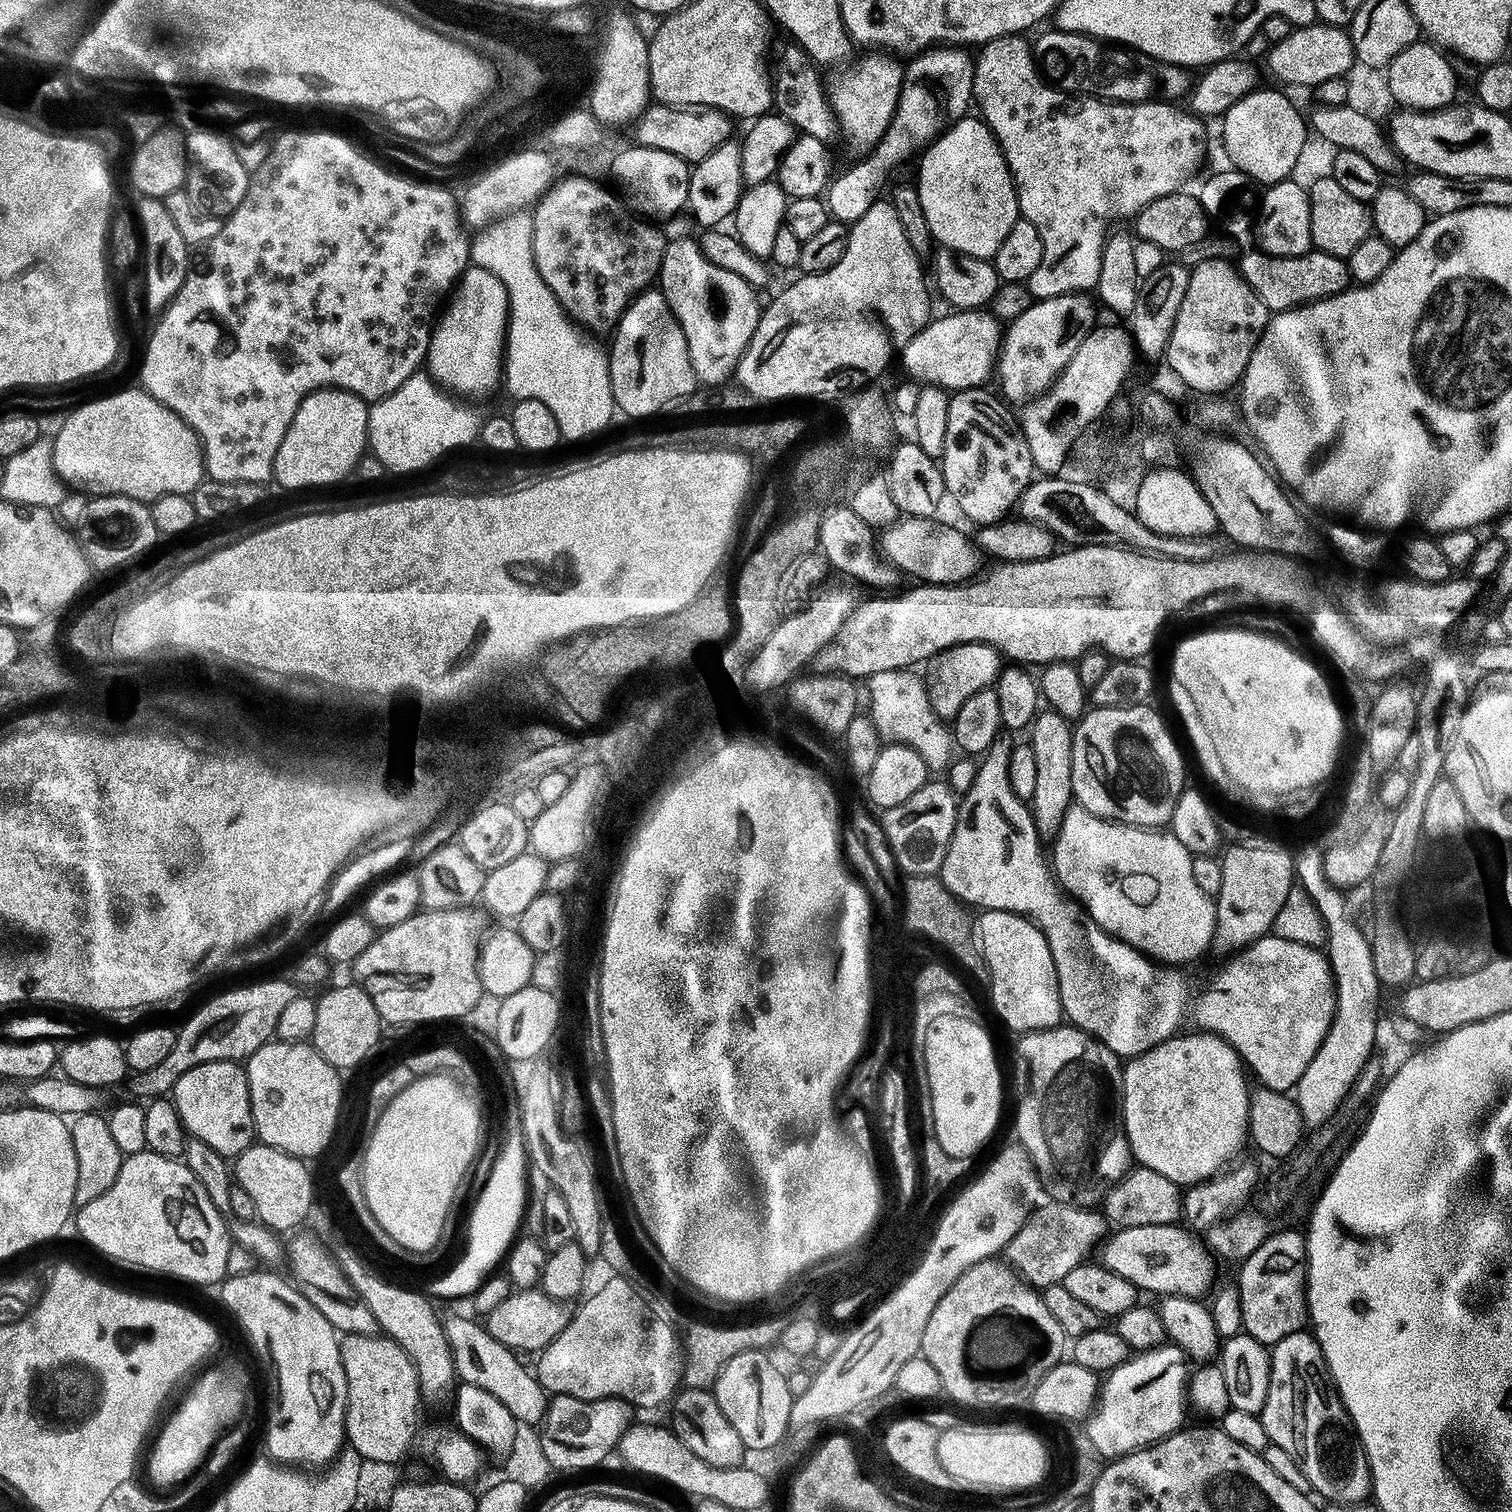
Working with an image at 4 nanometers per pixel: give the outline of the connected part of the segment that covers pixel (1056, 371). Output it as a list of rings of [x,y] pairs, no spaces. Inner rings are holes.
[[[1071,292],[1065,296],[1036,300],[1003,329],[994,365],[994,380],[1000,383],[999,395],[1009,405],[1027,404],[1059,378],[1066,362],[1074,358],[1074,350],[1078,350],[1089,332],[1097,327],[1097,305],[1094,300],[1092,305],[1091,299],[1091,295],[1083,292]]]

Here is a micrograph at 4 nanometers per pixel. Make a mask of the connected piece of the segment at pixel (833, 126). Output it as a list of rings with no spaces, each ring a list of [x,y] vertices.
[[[796,44],[786,47],[774,68],[773,99],[777,113],[784,116],[799,133],[814,136],[830,144],[839,139],[839,124],[828,102],[824,80],[820,78],[817,65],[809,55]]]

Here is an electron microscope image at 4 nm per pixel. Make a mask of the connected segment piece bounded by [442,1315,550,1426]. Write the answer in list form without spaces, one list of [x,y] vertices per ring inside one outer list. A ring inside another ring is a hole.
[[[445,1315],[442,1323],[446,1342],[450,1342],[450,1354],[454,1358],[457,1377],[465,1384],[479,1386],[494,1394],[494,1398],[498,1398],[498,1402],[502,1402],[502,1406],[506,1406],[506,1410],[510,1410],[510,1414],[514,1414],[521,1425],[539,1425],[548,1409],[550,1396],[536,1379],[533,1369],[529,1365],[527,1368],[515,1351],[492,1337],[480,1320]]]

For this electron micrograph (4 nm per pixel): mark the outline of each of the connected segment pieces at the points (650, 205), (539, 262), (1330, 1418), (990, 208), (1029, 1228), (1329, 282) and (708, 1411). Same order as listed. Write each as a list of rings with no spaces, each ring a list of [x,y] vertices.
[[[631,147],[622,149],[612,160],[612,172],[617,182],[624,187],[623,195],[629,201],[632,199],[637,204],[635,207],[648,218],[672,216],[679,208],[683,209],[688,202],[690,165],[666,150]]]
[[[568,176],[565,180],[564,177],[557,179],[551,190],[531,209],[532,225],[534,226],[534,234],[532,235],[534,266],[538,266],[538,274],[542,274],[542,282],[546,282],[546,286],[550,286],[550,290],[554,290],[554,298],[558,298],[558,302],[562,305],[564,311],[568,313],[568,317],[571,320],[575,320],[581,328],[592,334],[601,334],[600,332],[611,333],[615,329],[616,324],[620,321],[620,315],[628,308],[630,301],[645,291],[651,285],[648,284],[651,280],[653,283],[659,277],[660,263],[664,257],[664,249],[666,247],[666,236],[663,236],[652,225],[655,223],[641,218],[635,211],[632,211],[633,213],[627,212],[624,209],[625,201],[619,195],[617,196],[610,189],[603,188],[598,181],[591,180],[588,176]]]
[[[1301,1330],[1294,1334],[1286,1334],[1276,1344],[1271,1345],[1270,1355],[1270,1390],[1266,1398],[1266,1406],[1260,1411],[1262,1426],[1266,1426],[1266,1434],[1271,1443],[1282,1446],[1294,1462],[1302,1466],[1302,1474],[1310,1478],[1310,1486],[1318,1497],[1325,1496],[1328,1504],[1362,1504],[1371,1497],[1372,1475],[1368,1459],[1361,1446],[1352,1420],[1344,1408],[1340,1396],[1334,1390],[1334,1385],[1328,1375],[1328,1367],[1311,1331]]]
[[[972,119],[959,120],[923,149],[920,177],[914,185],[937,245],[991,260],[1014,222],[1021,219],[1020,207],[1016,183],[995,134],[983,119]]]
[[[1041,1203],[1032,1209],[1025,1224],[1014,1234],[1002,1251],[1003,1259],[1015,1268],[1016,1275],[1037,1290],[1043,1290],[1055,1284],[1063,1284],[1066,1274],[1070,1274],[1070,1270],[1074,1270],[1074,1266],[1085,1263],[1091,1257],[1088,1255],[1092,1251],[1093,1255],[1103,1245],[1110,1232],[1110,1223],[1103,1211],[1091,1208],[1075,1208],[1069,1204],[1047,1203]]]
[[[1253,250],[1238,260],[1238,267],[1241,278],[1256,291],[1272,314],[1344,292],[1353,283],[1345,257],[1315,250],[1297,256],[1271,256],[1268,252]]]
[[[685,1387],[677,1391],[671,1401],[672,1432],[686,1446],[686,1450],[698,1454],[702,1462],[719,1468],[739,1468],[745,1463],[746,1449],[742,1438],[738,1438],[738,1430],[730,1426],[726,1414],[722,1414],[722,1406],[718,1406],[715,1395],[707,1388]]]

